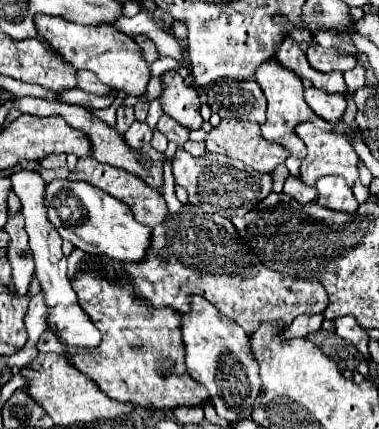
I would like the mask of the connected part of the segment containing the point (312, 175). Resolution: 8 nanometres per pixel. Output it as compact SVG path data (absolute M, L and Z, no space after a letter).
M303 122L301 126L295 128L295 134L299 134L299 138L303 140L303 144L307 146L307 158L303 160L301 164L301 180L307 184L307 186L315 186L315 182L321 178L321 176L343 176L349 186L357 180L357 166L359 166L359 156L353 152L351 148L351 142L347 136L339 134L339 132L327 132L327 130L319 130L307 122Z

